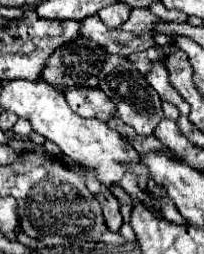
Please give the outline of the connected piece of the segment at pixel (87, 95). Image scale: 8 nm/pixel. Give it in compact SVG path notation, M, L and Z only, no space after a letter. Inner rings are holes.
M73 87L65 91L65 99L69 107L83 117L97 117L101 121L107 121L111 115L115 115L113 101L95 87Z

